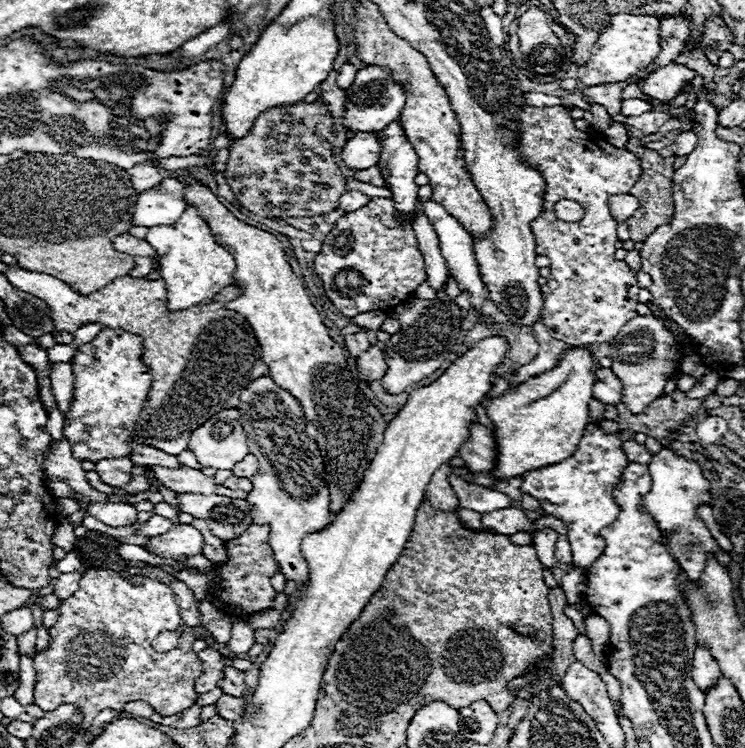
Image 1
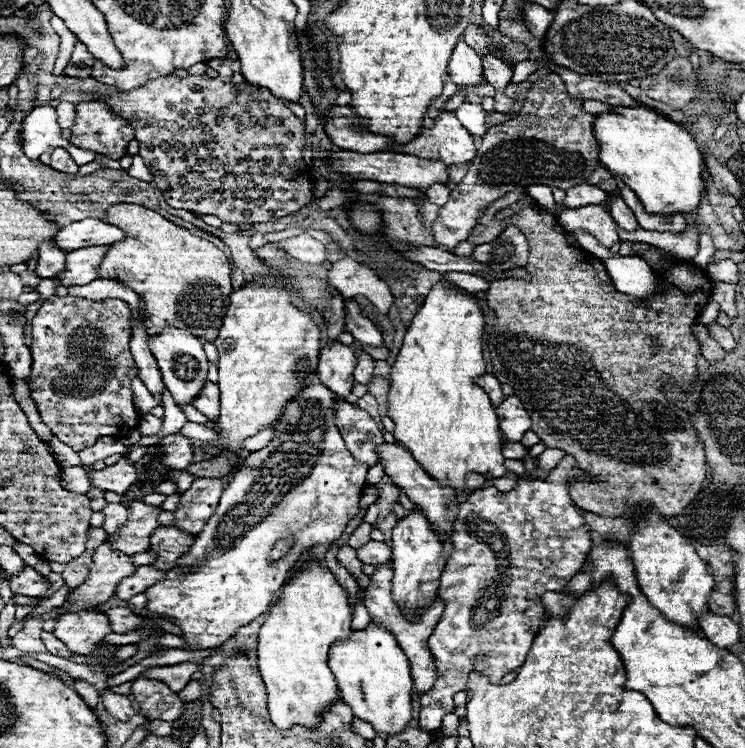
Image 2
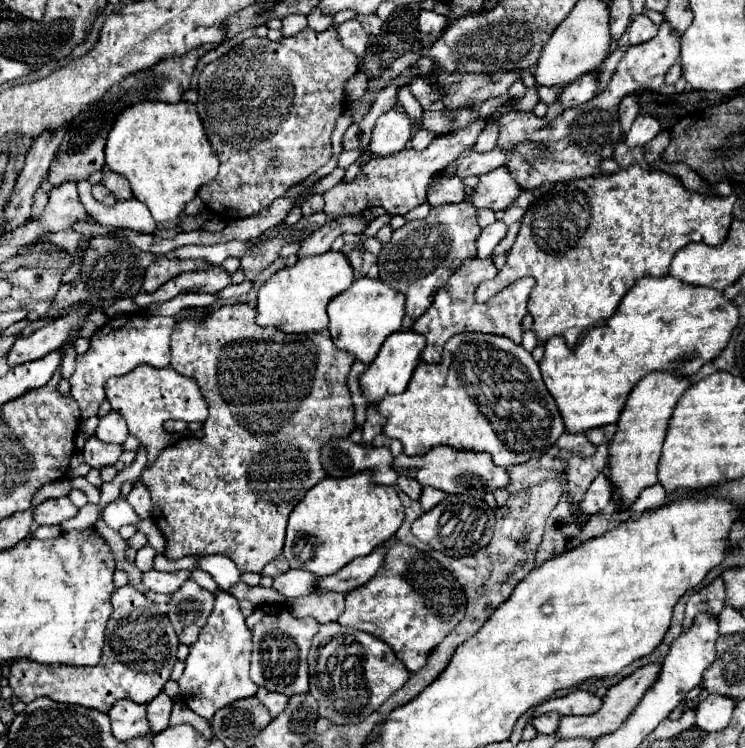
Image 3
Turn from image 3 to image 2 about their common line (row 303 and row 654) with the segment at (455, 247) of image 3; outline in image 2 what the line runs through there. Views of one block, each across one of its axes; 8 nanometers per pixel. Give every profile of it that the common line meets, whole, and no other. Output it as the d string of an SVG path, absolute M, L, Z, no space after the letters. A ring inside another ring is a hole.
M378 564L376 568L378 570L370 576L370 586L364 592L364 606L368 608L368 614L370 614L374 624L382 624L388 632L392 632L392 636L396 638L398 646L404 650L404 654L410 660L410 670L412 670L412 680L414 680L416 692L418 694L426 694L426 692L430 692L430 688L434 686L436 676L438 676L434 658L432 658L432 654L428 650L428 638L434 632L434 626L438 624L438 620L440 620L440 616L444 612L444 602L436 600L418 618L408 620L402 614L400 606L392 598L392 568L390 568L390 564Z

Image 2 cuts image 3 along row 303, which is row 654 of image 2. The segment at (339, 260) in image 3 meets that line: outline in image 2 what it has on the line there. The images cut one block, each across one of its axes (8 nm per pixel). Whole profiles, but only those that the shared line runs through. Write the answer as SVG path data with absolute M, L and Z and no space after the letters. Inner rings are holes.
M318 562L298 564L290 580L282 586L282 596L276 606L270 608L268 620L258 634L258 670L268 690L268 710L278 730L290 730L292 726L304 726L314 730L322 724L326 708L340 700L336 680L328 668L328 650L334 642L346 640L352 634L352 610L348 606L346 590L336 582L334 574Z

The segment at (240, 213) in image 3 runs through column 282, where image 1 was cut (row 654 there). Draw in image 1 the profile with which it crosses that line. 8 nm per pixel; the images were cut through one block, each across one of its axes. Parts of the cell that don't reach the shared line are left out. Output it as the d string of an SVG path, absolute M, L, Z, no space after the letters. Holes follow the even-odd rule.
M88 570L80 580L80 588L74 594L76 600L66 598L60 602L60 618L50 628L50 644L34 656L34 670L36 670L36 686L34 686L34 704L42 710L50 712L56 710L60 704L74 704L84 720L82 728L90 728L96 714L112 708L124 712L124 704L142 700L148 702L154 712L162 716L178 714L190 708L198 694L194 690L194 682L202 676L202 664L198 656L192 652L192 642L196 636L192 628L184 628L180 636L180 644L170 652L156 652L152 648L152 640L164 630L178 630L180 626L180 612L174 600L172 590L166 584L146 578L142 586L132 586L130 580L120 578L114 570ZM102 632L102 642L84 642L88 636Z

